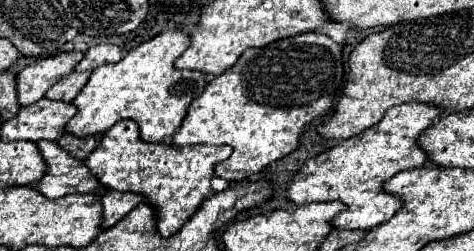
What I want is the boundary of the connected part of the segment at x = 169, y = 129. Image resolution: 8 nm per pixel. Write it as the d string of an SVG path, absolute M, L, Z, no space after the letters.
M182 28L166 30L132 48L120 62L96 68L84 90L74 100L78 114L66 124L66 130L74 132L76 136L104 134L118 120L130 118L140 126L142 140L170 140L180 128L192 98L198 98L210 80L210 76L204 72L174 68L174 60L188 48L188 42L190 34L186 34Z

